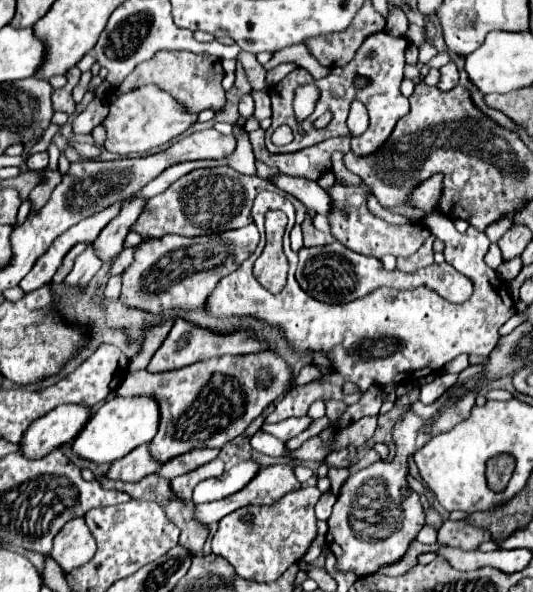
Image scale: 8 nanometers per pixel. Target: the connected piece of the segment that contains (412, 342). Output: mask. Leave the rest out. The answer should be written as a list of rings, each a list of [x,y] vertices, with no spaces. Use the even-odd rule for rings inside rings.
[[[262,191],[254,199],[252,217],[260,232],[256,253],[252,253],[250,259],[246,259],[228,277],[222,277],[218,281],[214,291],[206,297],[204,311],[212,317],[222,317],[222,319],[240,317],[240,315],[256,317],[272,327],[280,327],[284,331],[286,343],[296,353],[322,353],[332,363],[332,373],[322,375],[320,379],[306,385],[294,385],[276,405],[272,415],[266,417],[266,423],[278,423],[288,417],[304,417],[308,413],[310,403],[318,399],[320,401],[336,399],[344,403],[360,401],[360,395],[342,393],[342,383],[346,381],[352,381],[362,391],[366,391],[376,383],[380,387],[406,383],[410,373],[416,373],[422,369],[434,367],[434,371],[440,371],[448,361],[452,361],[460,353],[468,353],[468,355],[474,353],[474,355],[488,357],[500,339],[498,329],[510,319],[510,315],[516,313],[514,301],[506,291],[504,281],[500,281],[498,273],[484,263],[484,255],[490,245],[488,237],[476,227],[468,227],[464,233],[456,231],[454,223],[442,213],[426,215],[424,225],[432,231],[432,235],[444,241],[445,261],[474,281],[472,297],[460,305],[448,303],[426,285],[420,285],[416,289],[380,287],[368,293],[366,297],[344,303],[344,305],[328,305],[328,303],[316,301],[314,297],[306,295],[300,289],[295,278],[298,255],[290,247],[290,229],[294,225],[292,203],[282,193]],[[270,209],[282,209],[288,215],[288,225],[283,236],[283,249],[289,261],[287,283],[280,295],[272,295],[272,297],[266,289],[260,287],[258,281],[254,281],[254,275],[252,275],[252,265],[265,247],[264,216]]]

